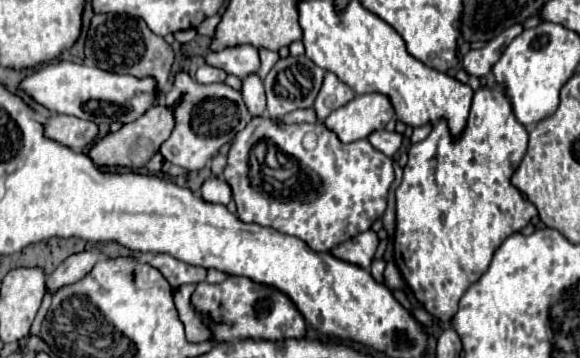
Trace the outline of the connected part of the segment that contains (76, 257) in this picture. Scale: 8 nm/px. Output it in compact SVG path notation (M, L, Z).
M84 250L84 252L78 252L78 254L72 254L68 256L54 272L52 276L48 278L48 290L58 290L66 284L74 284L78 282L80 278L84 278L92 268L94 264L98 262L100 258L100 252L94 252L94 250Z

